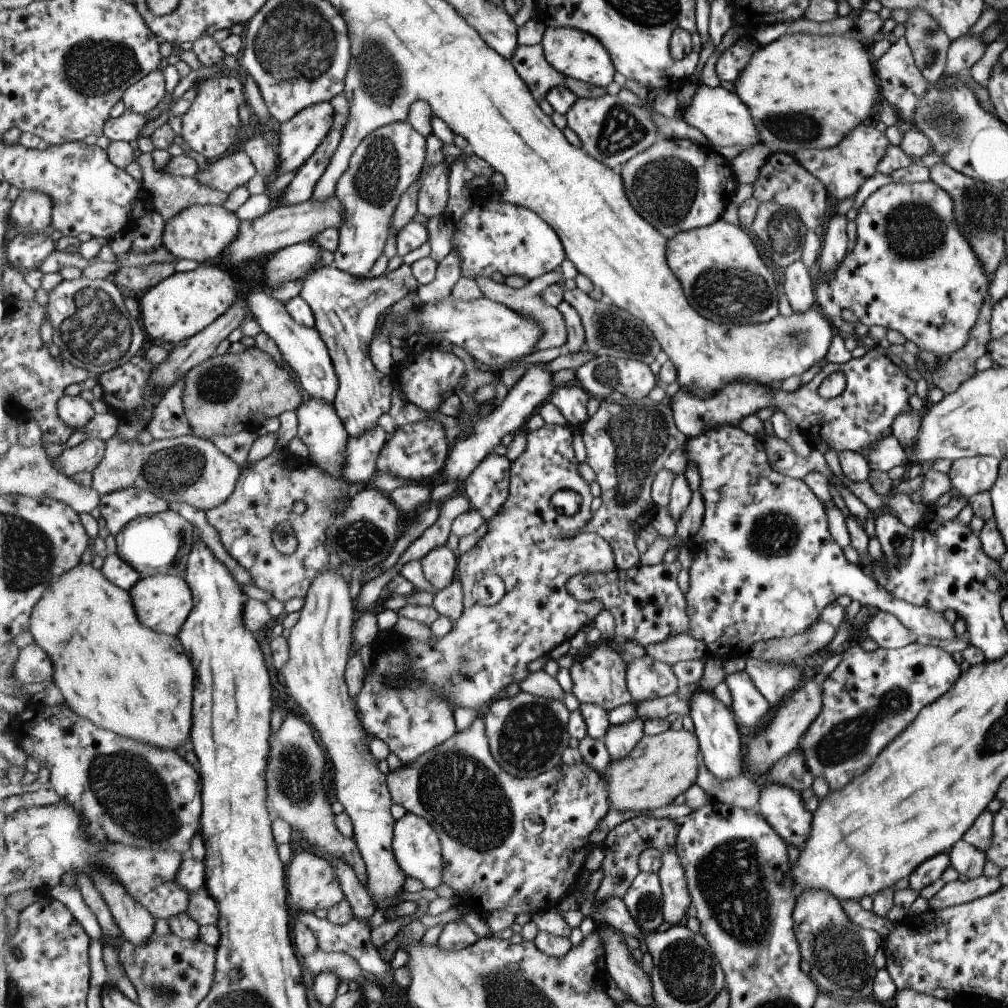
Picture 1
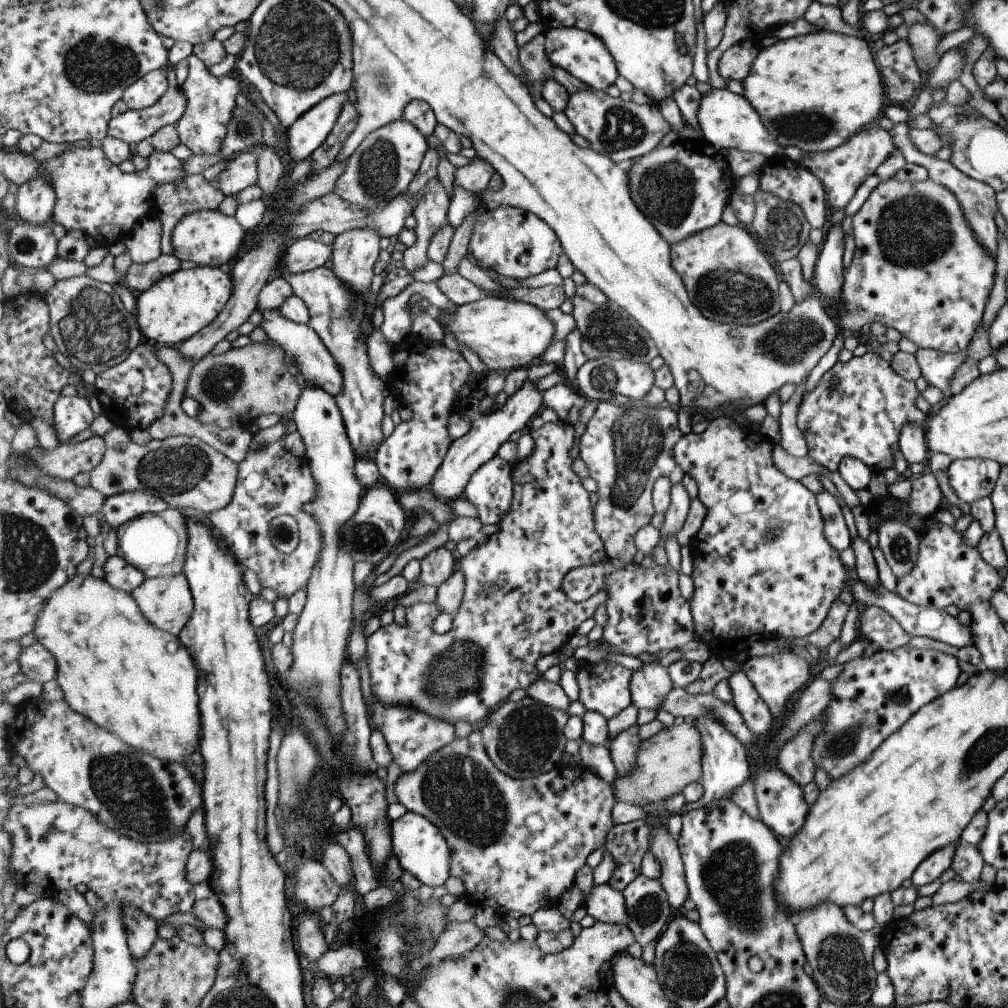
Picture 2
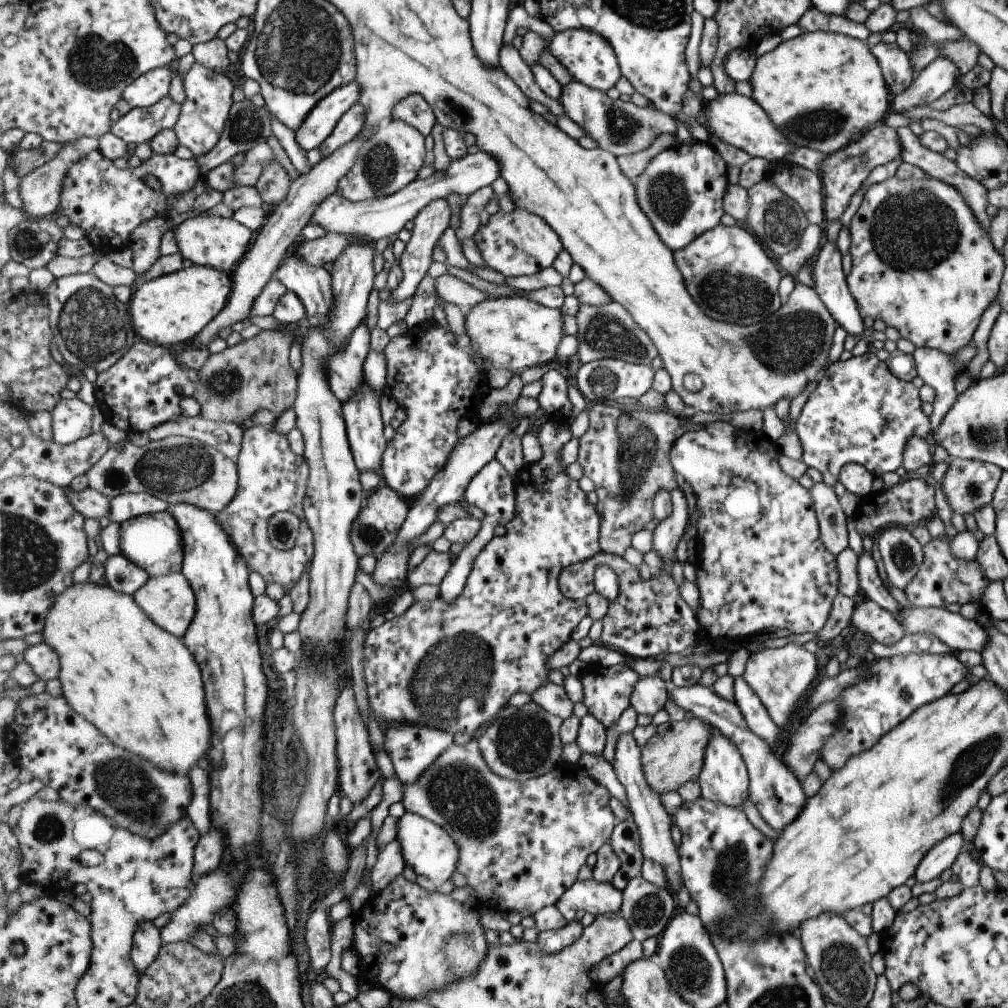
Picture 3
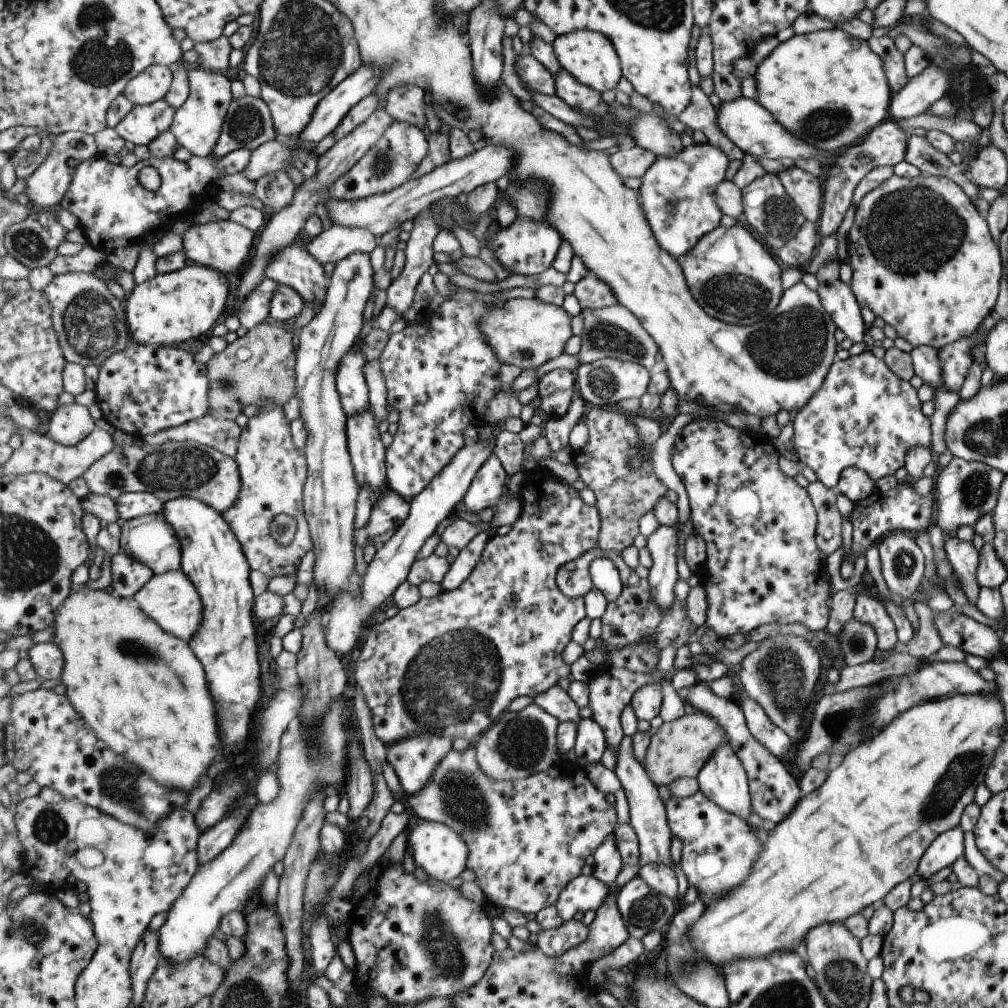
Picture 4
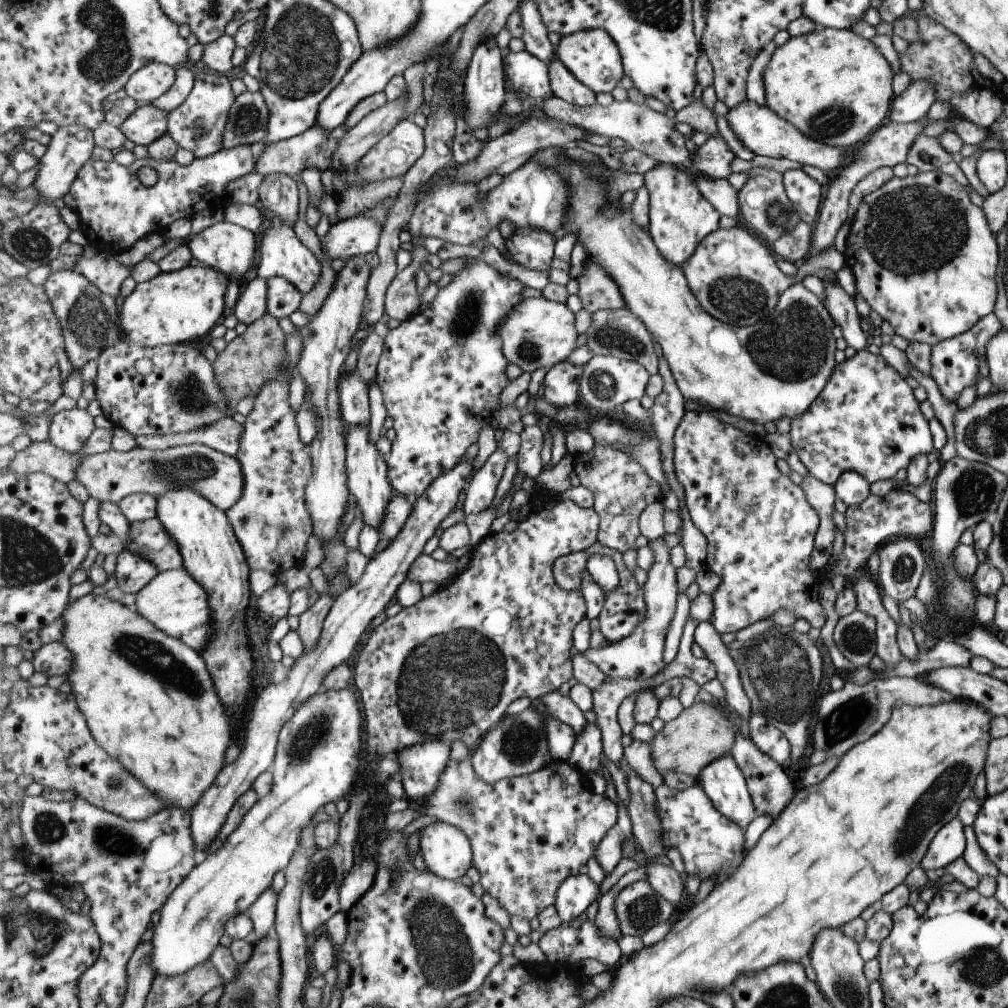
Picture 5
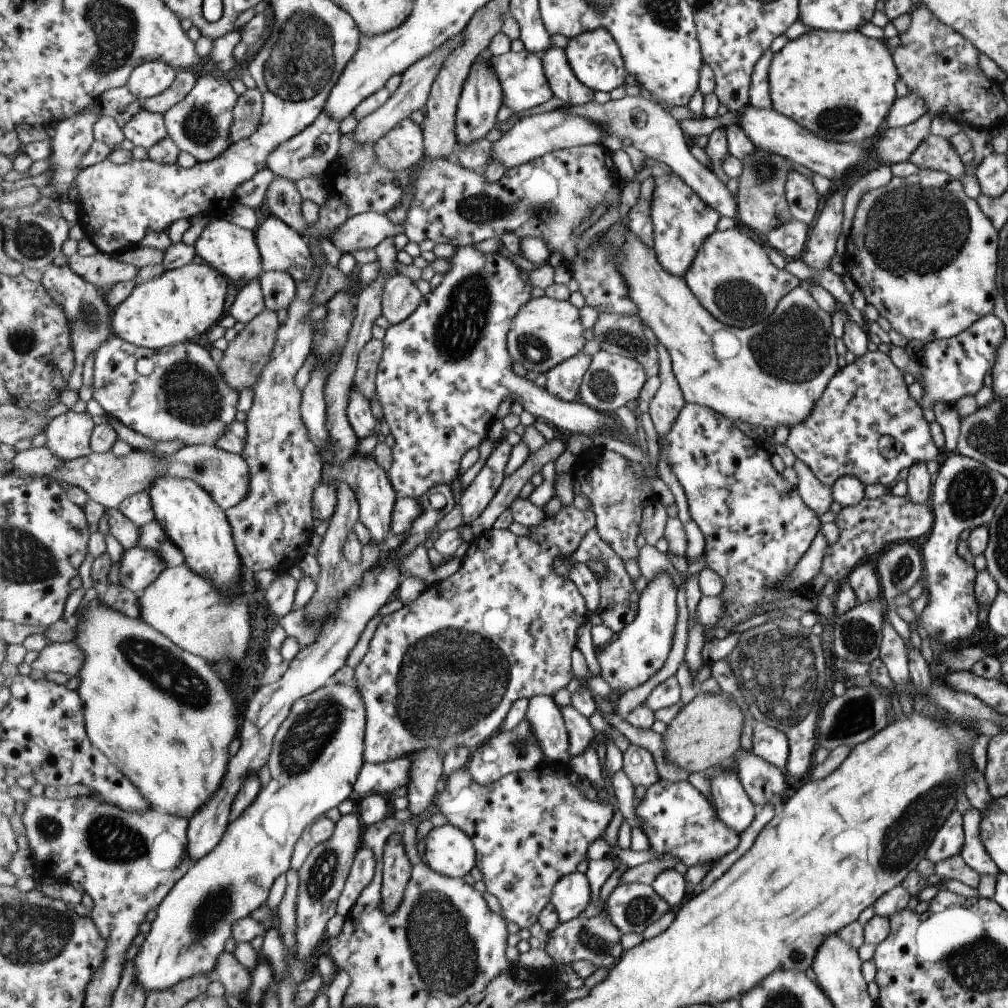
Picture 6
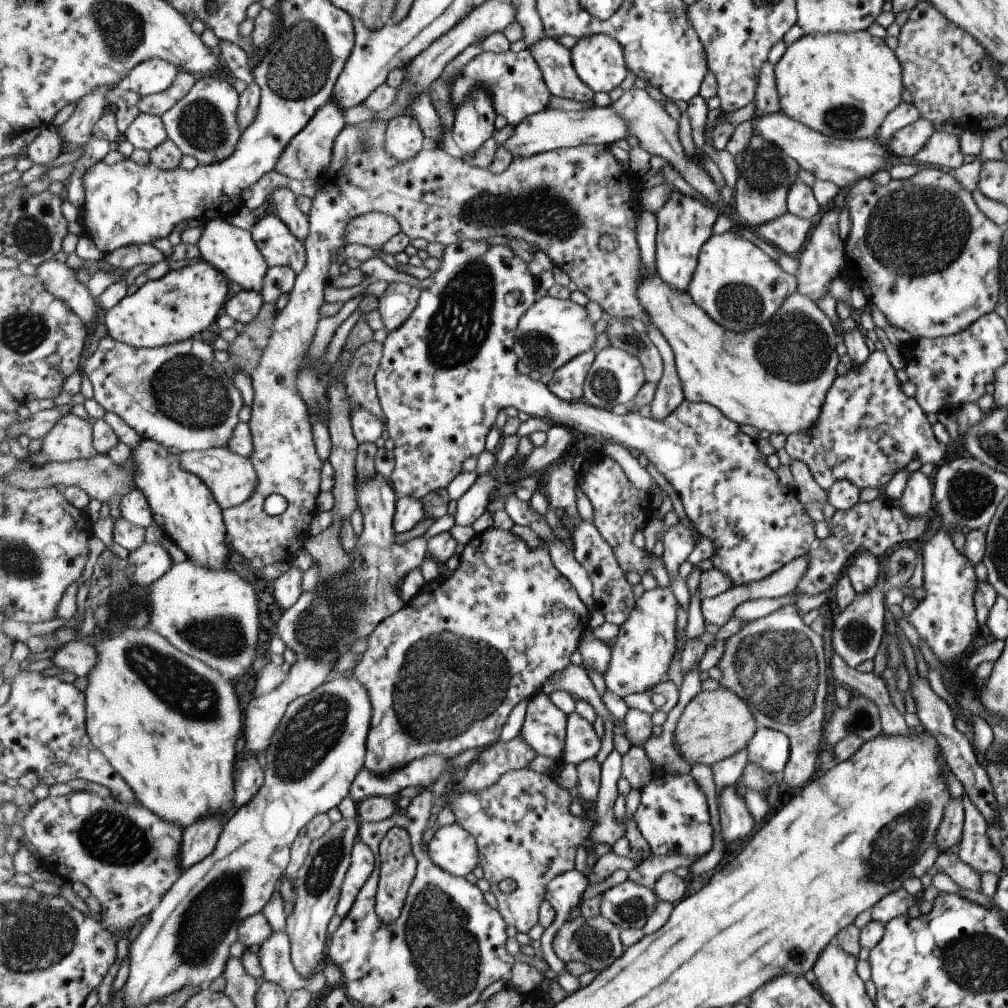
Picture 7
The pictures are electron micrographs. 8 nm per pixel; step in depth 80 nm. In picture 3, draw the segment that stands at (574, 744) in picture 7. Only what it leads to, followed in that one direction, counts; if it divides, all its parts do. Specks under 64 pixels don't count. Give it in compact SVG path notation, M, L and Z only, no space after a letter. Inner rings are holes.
M549 681L531 695L531 700L563 720L573 716L574 702L563 685Z

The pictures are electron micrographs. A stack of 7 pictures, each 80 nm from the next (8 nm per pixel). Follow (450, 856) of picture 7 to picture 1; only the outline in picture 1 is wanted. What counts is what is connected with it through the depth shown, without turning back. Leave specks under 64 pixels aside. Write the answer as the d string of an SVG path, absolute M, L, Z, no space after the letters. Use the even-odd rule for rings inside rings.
M407 812L402 818L396 820L393 848L396 852L397 862L406 875L421 881L427 889L434 890L443 884L445 856L441 838L434 826L425 818Z

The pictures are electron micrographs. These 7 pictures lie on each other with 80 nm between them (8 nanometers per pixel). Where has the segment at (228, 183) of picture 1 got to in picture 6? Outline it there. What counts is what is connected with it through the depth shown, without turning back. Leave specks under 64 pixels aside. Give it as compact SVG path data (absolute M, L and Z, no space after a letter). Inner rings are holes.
M321 112L320 118L317 118L309 129L285 142L272 154L269 169L273 170L277 177L287 178L295 183L302 179L324 176L339 156L339 146L343 136L339 123L327 112Z

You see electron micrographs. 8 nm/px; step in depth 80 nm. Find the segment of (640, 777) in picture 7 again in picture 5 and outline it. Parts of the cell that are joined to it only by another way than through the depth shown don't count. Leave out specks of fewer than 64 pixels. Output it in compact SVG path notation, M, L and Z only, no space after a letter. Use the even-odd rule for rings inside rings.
M634 740L624 749L624 759L645 782L659 788L661 784L664 784L664 778L661 777L661 772L655 768L651 752L653 752L652 744Z

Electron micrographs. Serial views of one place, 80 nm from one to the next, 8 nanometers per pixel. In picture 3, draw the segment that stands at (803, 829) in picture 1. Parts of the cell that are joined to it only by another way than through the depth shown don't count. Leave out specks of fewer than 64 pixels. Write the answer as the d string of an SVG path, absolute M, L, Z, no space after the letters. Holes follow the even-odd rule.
M691 685L690 687L673 687L670 696L685 712L693 714L698 719L719 729L728 736L742 752L750 773L750 799L765 824L779 833L783 831L804 808L806 797L801 789L801 782L779 762L770 746L749 728L740 706L736 702L729 702L719 696L711 687Z

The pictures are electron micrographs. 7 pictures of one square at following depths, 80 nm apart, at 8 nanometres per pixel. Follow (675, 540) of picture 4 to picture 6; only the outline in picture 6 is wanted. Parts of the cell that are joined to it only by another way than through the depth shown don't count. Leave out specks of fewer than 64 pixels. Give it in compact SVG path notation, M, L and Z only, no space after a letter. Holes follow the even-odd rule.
M659 572L641 593L637 619L623 628L603 652L598 652L601 674L615 693L626 693L651 680L667 664L677 626L677 586L667 572Z

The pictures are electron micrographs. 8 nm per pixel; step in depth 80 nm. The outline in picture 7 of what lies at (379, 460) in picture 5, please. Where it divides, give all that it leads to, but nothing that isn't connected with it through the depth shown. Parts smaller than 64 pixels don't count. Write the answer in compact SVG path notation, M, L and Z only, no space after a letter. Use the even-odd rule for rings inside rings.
M381 474L375 478L356 480L358 508L364 517L364 532L359 536L357 554L352 557L351 568L329 582L320 581L313 593L302 590L295 606L281 613L277 622L279 634L288 648L297 654L298 661L309 658L325 658L327 654L342 655L351 650L355 641L369 642L381 622L406 606L400 586L409 574L423 566L427 558L430 540L419 537L403 544L395 542L394 522L399 498L389 480Z

